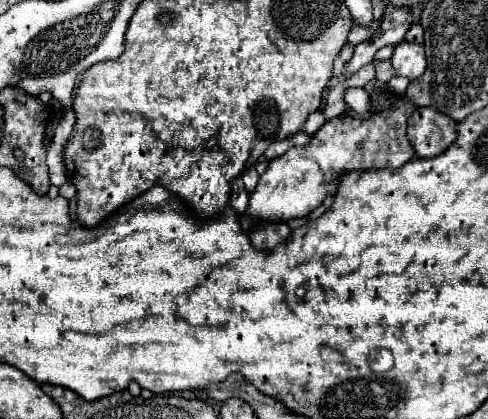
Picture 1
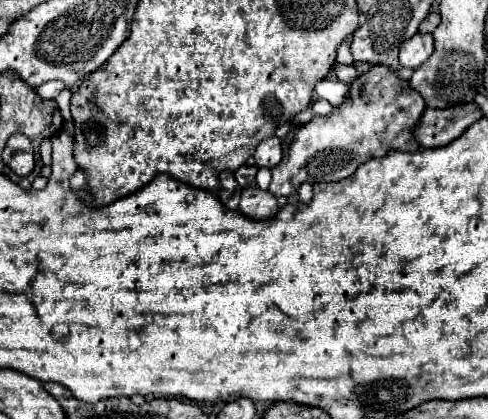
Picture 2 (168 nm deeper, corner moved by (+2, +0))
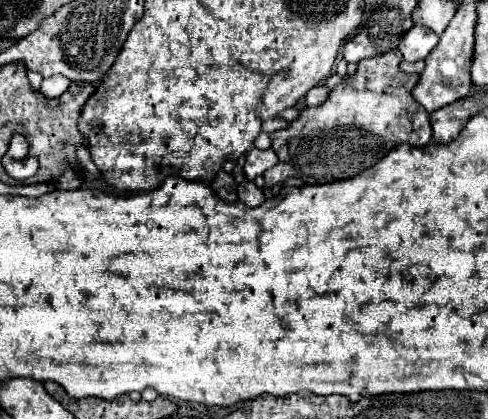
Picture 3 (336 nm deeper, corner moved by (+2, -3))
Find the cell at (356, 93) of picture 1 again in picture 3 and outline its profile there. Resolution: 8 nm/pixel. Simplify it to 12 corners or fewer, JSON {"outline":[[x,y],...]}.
{"outline":[[326,85],[308,91],[304,101],[308,107],[324,103],[330,95]]}

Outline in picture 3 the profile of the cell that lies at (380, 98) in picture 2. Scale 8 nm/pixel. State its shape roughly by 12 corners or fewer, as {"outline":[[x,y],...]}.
{"outline":[[400,51],[360,61],[326,103],[272,133],[296,177],[334,183],[400,143],[428,145]]}

